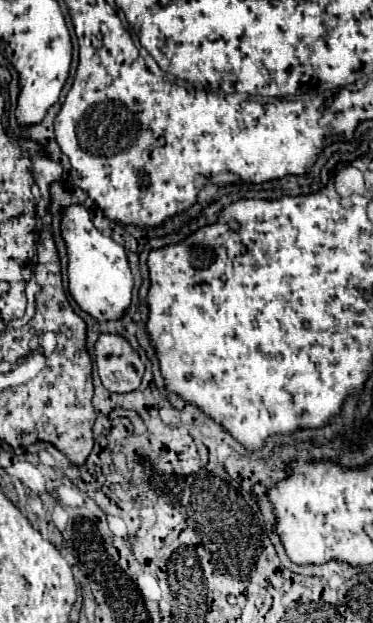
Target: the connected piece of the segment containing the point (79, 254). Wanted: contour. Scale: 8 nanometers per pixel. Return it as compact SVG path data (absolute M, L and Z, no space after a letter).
M72 203L60 209L62 239L68 251L68 289L82 311L90 313L96 321L120 319L132 299L132 273L124 249L110 237L104 237L90 221L84 205Z

